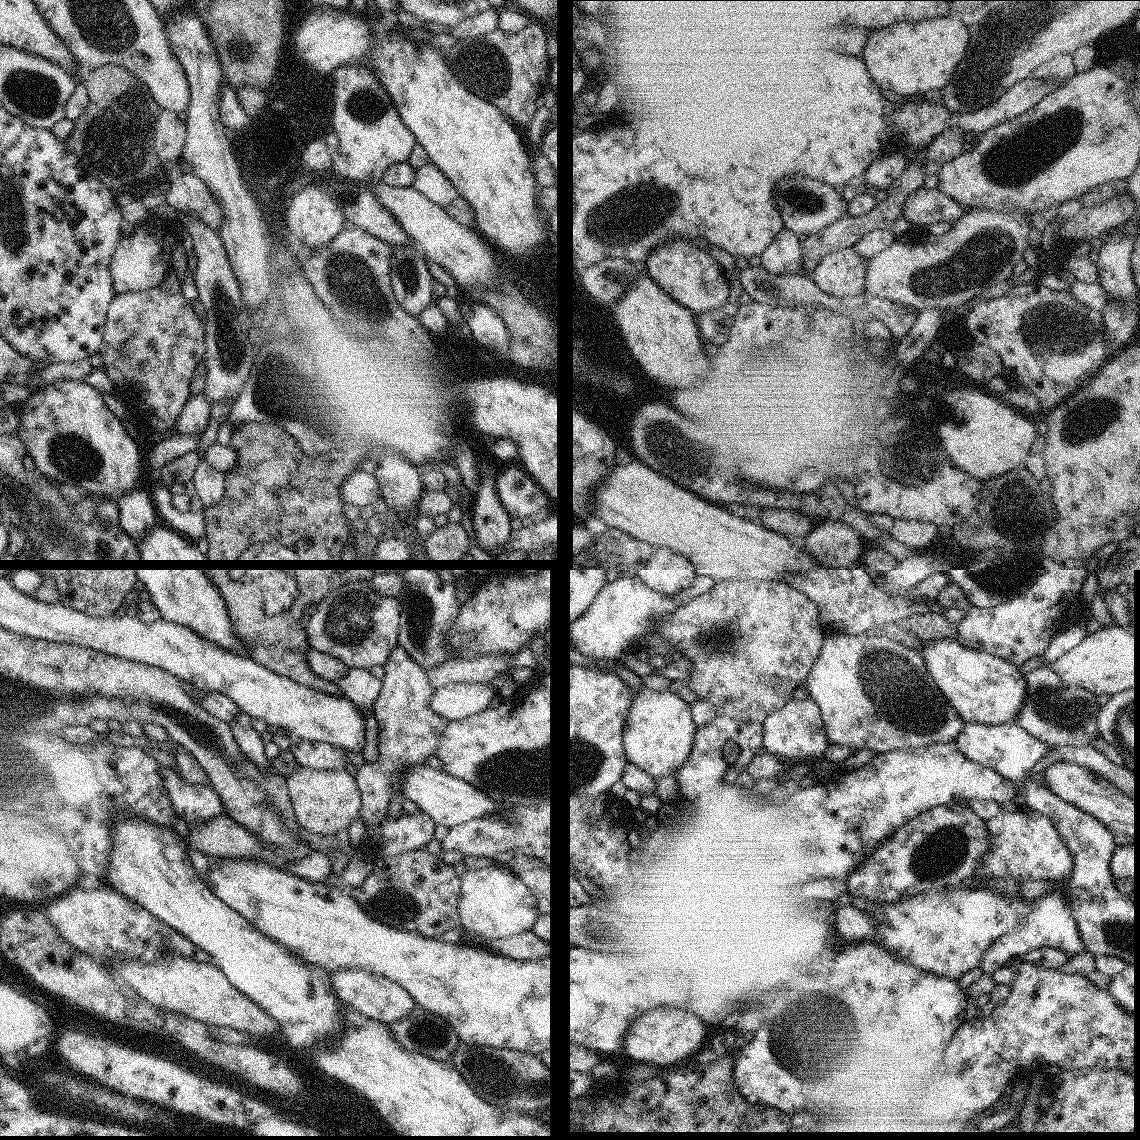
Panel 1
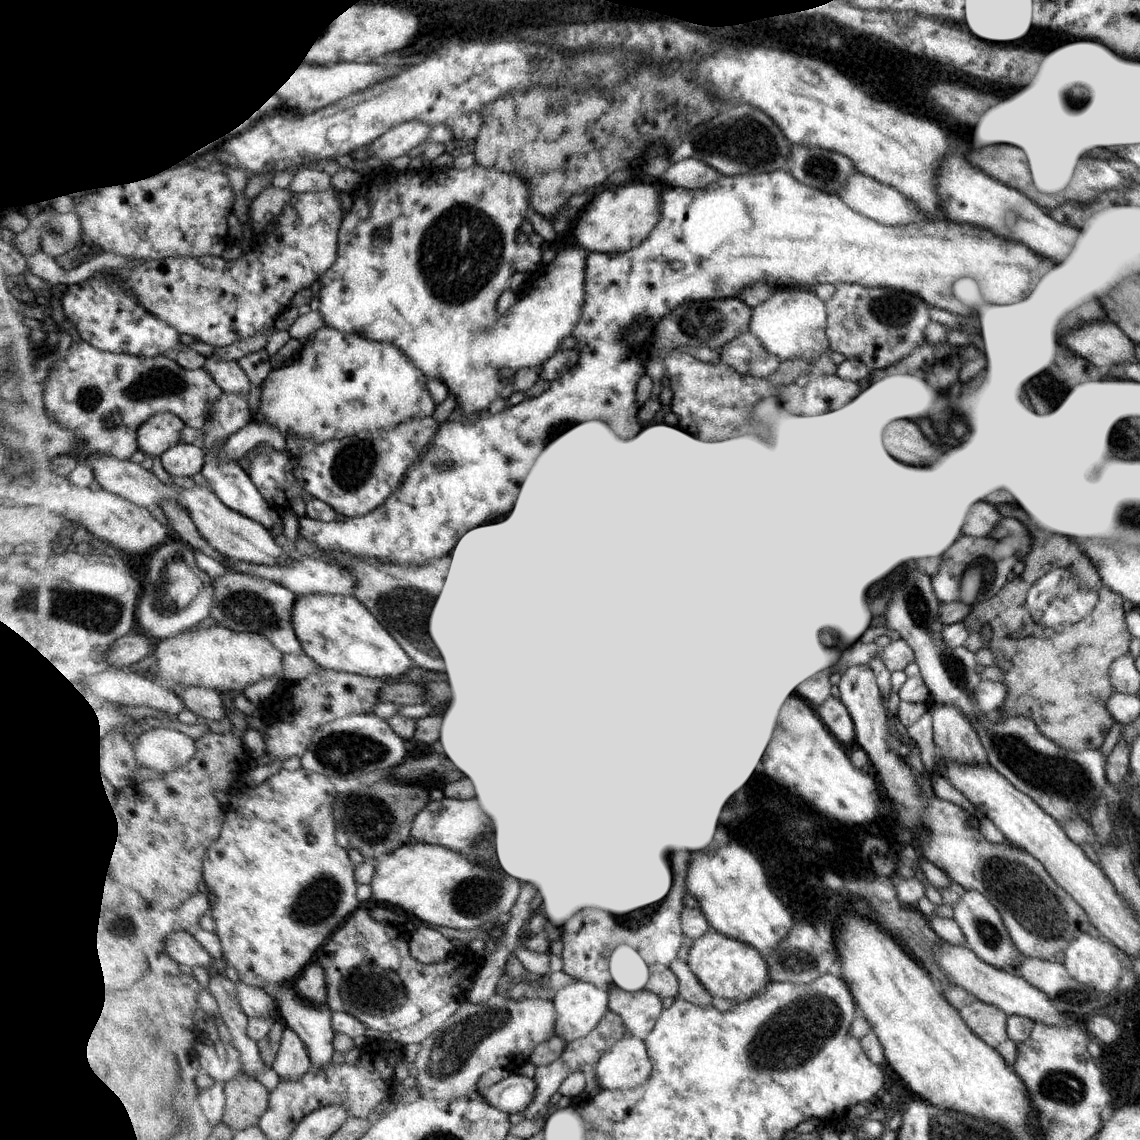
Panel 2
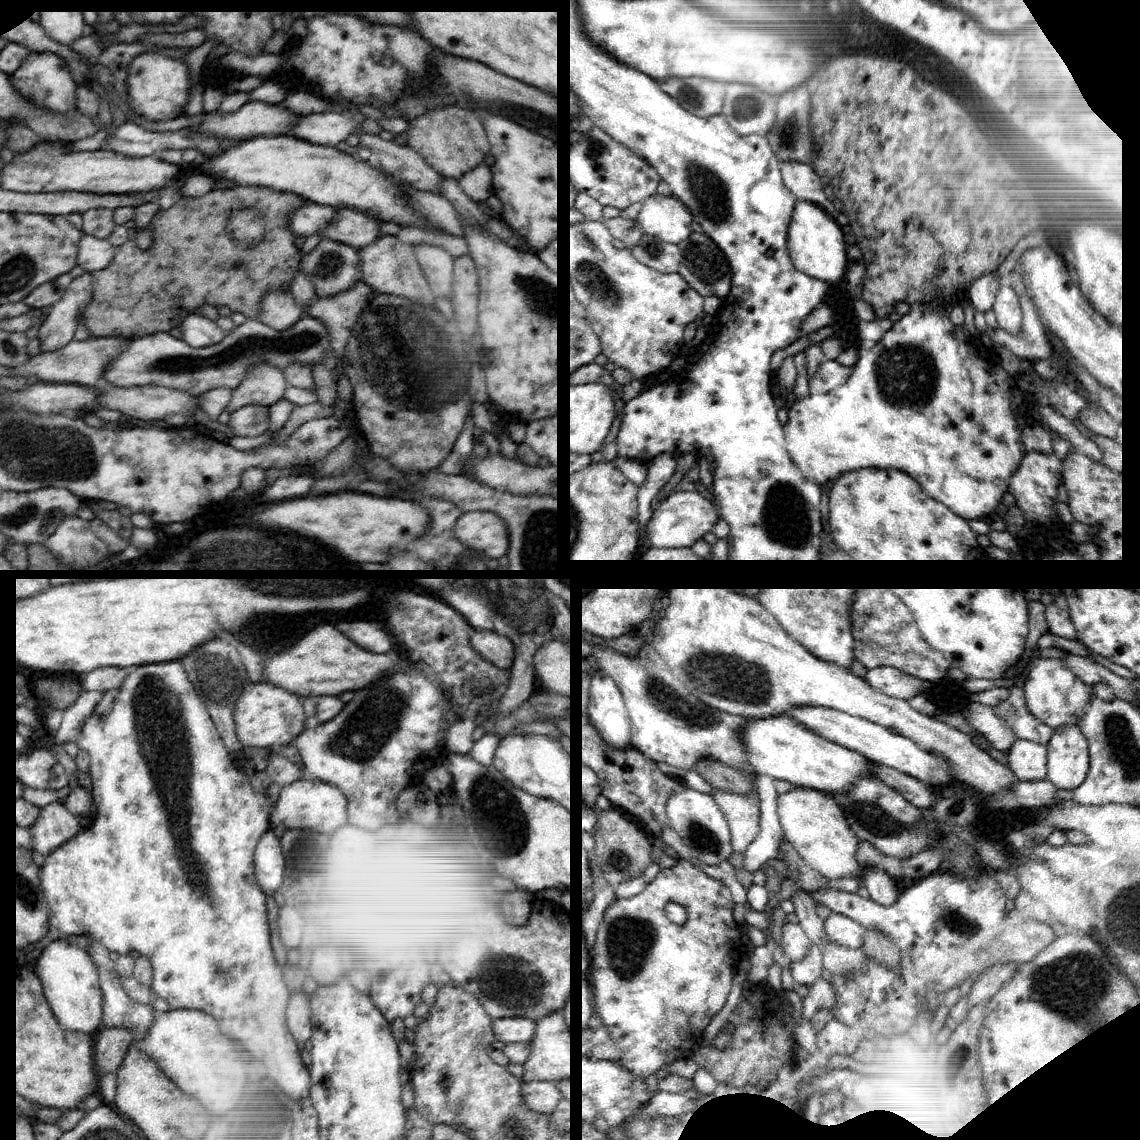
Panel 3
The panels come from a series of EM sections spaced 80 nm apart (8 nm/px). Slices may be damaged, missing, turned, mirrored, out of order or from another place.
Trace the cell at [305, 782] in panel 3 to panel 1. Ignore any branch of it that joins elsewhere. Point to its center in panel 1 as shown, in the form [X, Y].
[780, 256]

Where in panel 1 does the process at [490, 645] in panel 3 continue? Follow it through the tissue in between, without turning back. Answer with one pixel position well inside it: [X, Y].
[785, 522]

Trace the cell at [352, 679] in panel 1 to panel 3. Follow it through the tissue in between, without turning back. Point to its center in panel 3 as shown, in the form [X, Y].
[361, 231]

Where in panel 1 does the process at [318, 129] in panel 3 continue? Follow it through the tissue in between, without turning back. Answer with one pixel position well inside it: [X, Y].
[249, 741]

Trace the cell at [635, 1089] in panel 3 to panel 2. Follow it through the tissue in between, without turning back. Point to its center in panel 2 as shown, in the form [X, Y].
[314, 1023]

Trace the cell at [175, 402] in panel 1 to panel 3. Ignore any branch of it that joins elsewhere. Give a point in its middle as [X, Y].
[7, 257]

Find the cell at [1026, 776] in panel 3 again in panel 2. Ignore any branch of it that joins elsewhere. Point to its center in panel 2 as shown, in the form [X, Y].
[186, 459]

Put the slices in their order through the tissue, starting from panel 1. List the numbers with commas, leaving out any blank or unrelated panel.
1, 2, 3

